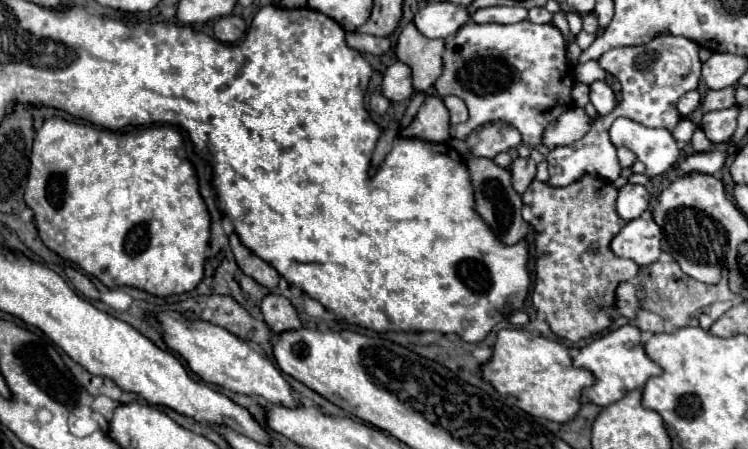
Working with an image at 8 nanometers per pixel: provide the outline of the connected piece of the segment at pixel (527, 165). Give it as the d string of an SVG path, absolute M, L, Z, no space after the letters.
M515 158L509 172L515 192L523 194L529 188L529 184L535 180L535 162L531 158Z

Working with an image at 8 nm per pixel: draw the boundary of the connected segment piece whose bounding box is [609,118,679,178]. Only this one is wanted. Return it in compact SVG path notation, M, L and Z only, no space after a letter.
M617 118L609 136L617 148L629 148L645 164L645 176L649 178L665 174L679 158L677 142L665 128L647 128L629 118Z

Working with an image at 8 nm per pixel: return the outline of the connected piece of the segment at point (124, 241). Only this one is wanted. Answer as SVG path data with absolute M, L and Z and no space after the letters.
M61 118L47 120L35 134L33 150L31 150L31 168L29 168L29 182L25 188L25 204L35 214L35 226L39 232L39 238L47 248L57 252L61 258L77 264L85 274L95 276L101 280L107 288L115 286L133 286L139 290L145 290L153 296L165 298L173 294L183 294L193 290L201 278L203 278L203 264L205 264L205 250L209 244L209 212L207 206L199 194L195 170L187 160L181 160L177 156L177 148L181 146L183 138L173 126L149 126L149 128L137 128L131 132L109 132L97 126L85 126L85 124L73 124Z

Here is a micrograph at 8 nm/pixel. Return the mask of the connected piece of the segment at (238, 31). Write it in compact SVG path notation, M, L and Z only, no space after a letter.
M233 14L231 16L223 16L223 18L215 20L215 24L213 24L215 38L221 40L221 42L227 42L227 44L239 40L245 34L245 28L247 26L245 26L243 18L241 16L233 16Z

